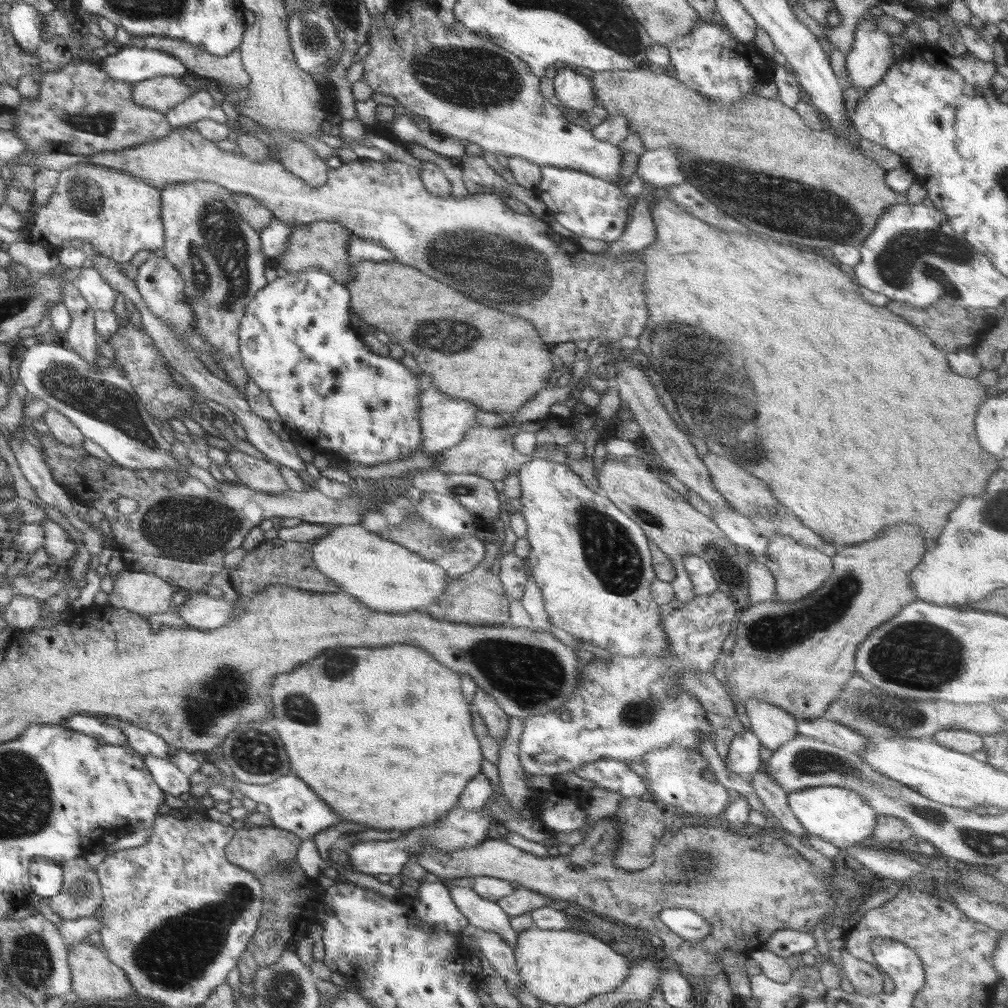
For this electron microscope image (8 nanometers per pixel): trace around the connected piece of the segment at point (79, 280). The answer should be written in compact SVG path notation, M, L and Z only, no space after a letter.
M94 267L78 269L73 273L72 281L94 310L113 308L116 292Z

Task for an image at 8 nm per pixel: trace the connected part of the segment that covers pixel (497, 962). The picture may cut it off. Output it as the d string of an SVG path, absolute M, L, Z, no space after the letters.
M480 929L478 930L477 937L484 958L502 976L508 992L516 997L520 990L526 989L526 986L522 983L522 977L518 973L520 967L516 965L512 948L496 932Z

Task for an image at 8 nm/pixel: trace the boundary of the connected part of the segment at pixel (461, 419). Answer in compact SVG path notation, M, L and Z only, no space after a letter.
M431 387L420 394L420 414L418 424L422 431L422 452L425 454L438 452L456 446L464 440L464 434L470 428L476 428L478 405L472 401L456 399L450 395Z

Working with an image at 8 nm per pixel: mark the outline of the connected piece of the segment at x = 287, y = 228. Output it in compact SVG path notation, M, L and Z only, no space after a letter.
M272 216L272 221L268 227L264 227L258 233L262 244L262 252L266 256L268 265L273 265L278 261L278 258L286 252L288 242L290 242L290 234L294 230L292 225L288 225L286 221L280 220L278 217Z

